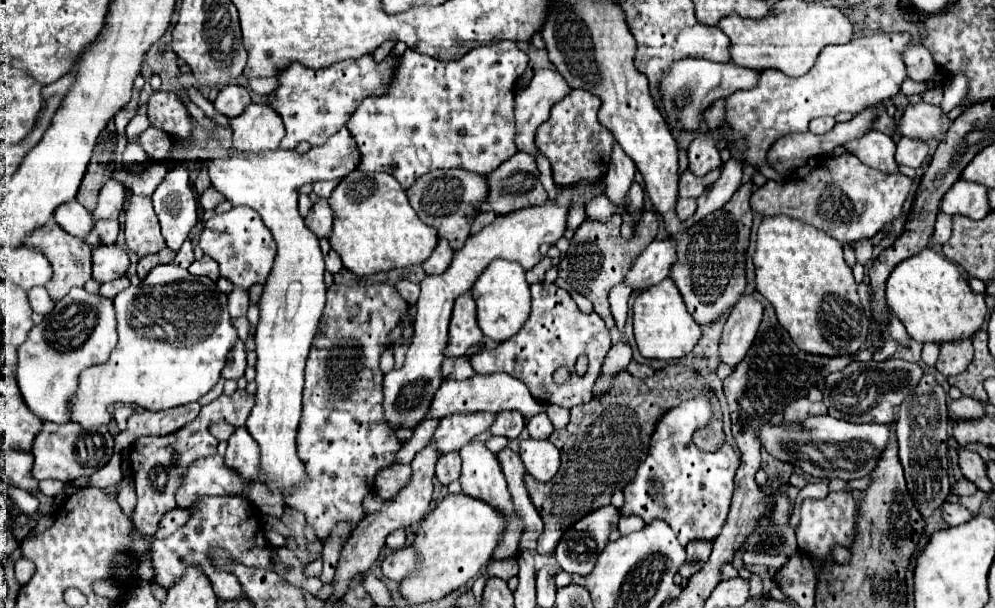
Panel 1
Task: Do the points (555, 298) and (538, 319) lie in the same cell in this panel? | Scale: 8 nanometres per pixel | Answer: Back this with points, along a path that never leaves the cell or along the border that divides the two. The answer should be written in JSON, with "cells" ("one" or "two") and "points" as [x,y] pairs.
{"cells":"one","points":[[537,315]]}

